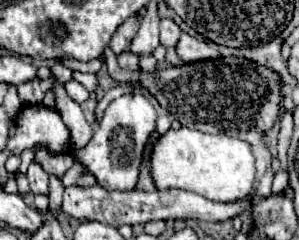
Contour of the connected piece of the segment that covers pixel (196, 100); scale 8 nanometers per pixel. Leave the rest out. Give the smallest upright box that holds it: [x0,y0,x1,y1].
[106,49,282,197]

